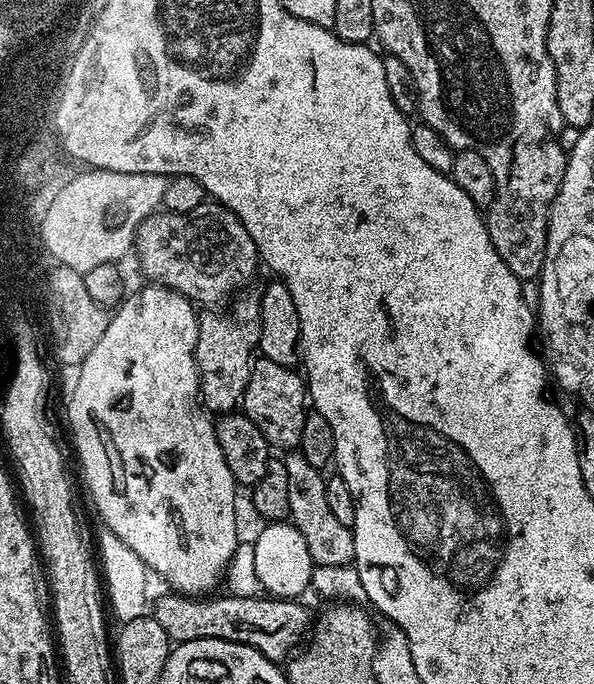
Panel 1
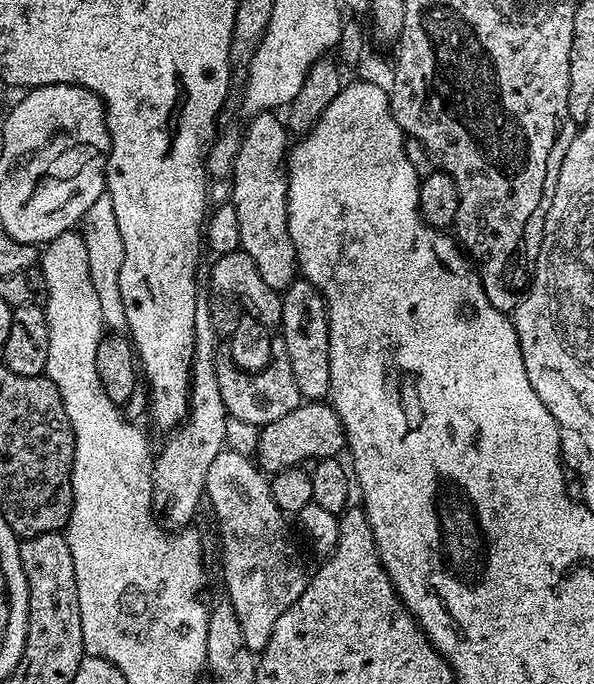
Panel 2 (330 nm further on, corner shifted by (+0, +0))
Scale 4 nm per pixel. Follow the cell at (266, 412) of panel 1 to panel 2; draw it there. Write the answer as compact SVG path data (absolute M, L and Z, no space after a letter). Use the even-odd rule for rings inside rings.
M298 278L282 293L281 320L278 332L284 335L284 352L287 364L293 372L294 382L301 397L308 402L320 402L329 395L330 362L328 361L328 311L324 308L324 299L320 291L309 280Z

